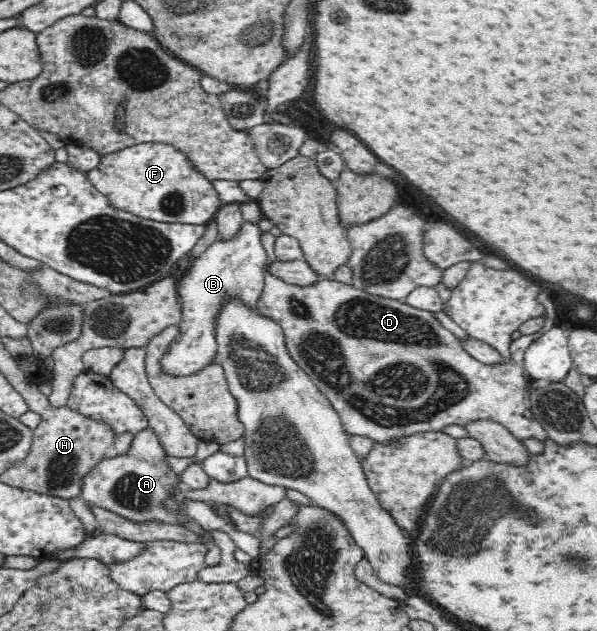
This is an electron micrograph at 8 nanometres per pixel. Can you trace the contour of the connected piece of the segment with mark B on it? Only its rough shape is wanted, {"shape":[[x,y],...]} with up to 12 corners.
{"shape":[[251,223],[176,282],[179,333],[159,358],[189,377],[218,362],[217,318],[256,308],[267,250]]}

